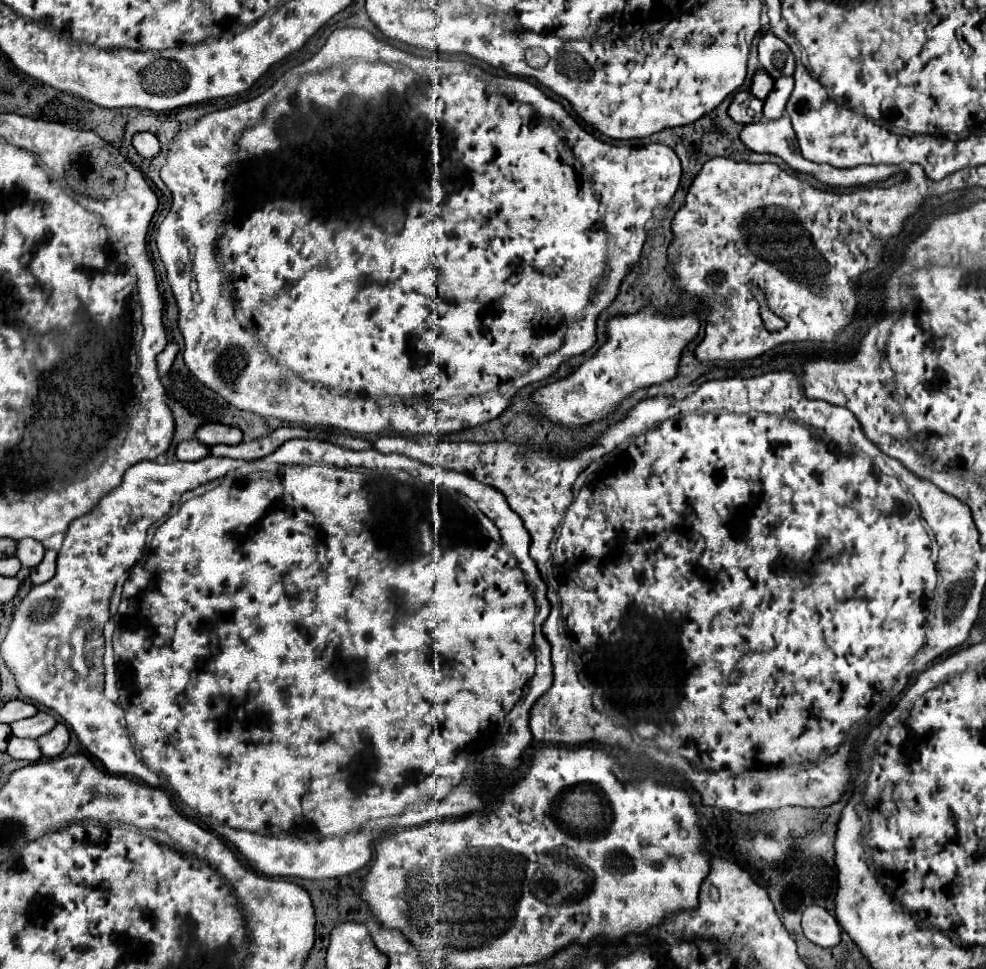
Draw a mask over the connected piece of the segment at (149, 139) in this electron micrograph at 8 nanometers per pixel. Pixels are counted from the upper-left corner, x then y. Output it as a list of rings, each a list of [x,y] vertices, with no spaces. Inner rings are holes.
[[[139,132],[133,136],[133,148],[137,150],[139,156],[143,158],[153,158],[159,152],[159,140],[155,134],[149,132]]]

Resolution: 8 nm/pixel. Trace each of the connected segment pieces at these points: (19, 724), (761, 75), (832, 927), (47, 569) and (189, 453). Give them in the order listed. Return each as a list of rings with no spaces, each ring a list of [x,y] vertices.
[[[37,712],[31,718],[13,722],[11,730],[13,730],[13,736],[19,736],[19,738],[39,738],[39,736],[47,734],[55,724],[57,724],[57,720],[53,714]]]
[[[759,68],[759,70],[755,72],[755,76],[753,76],[751,94],[757,96],[757,98],[761,98],[761,100],[765,100],[767,94],[771,92],[771,88],[773,88],[773,78],[771,78],[763,68]]]
[[[809,906],[803,912],[803,934],[821,948],[833,948],[839,944],[841,928],[825,908]]]
[[[47,550],[45,558],[41,560],[41,564],[35,566],[35,568],[31,568],[31,582],[33,584],[47,582],[55,574],[55,560],[57,560],[57,552]]]
[[[187,440],[187,442],[181,442],[177,446],[177,458],[179,460],[195,462],[195,460],[201,460],[201,458],[207,458],[207,456],[209,456],[209,446],[201,444],[199,440]]]

